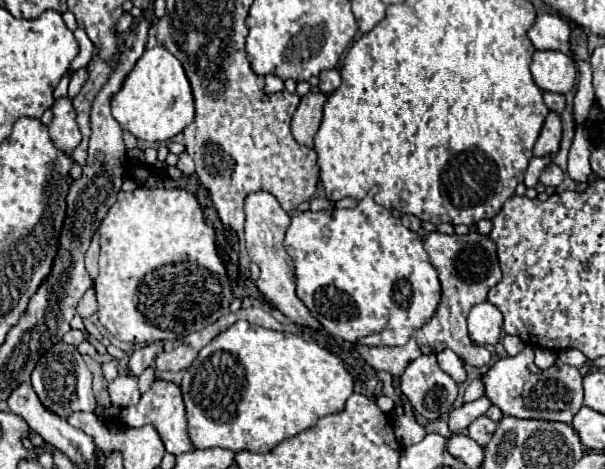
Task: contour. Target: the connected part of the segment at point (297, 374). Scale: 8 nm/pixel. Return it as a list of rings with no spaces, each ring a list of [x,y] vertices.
[[[237,321],[201,349],[183,375],[181,391],[187,407],[189,437],[195,449],[221,447],[235,453],[243,449],[265,453],[283,439],[313,427],[321,417],[339,413],[353,393],[353,377],[339,357],[319,347],[315,341],[307,341],[299,333],[273,331]]]

